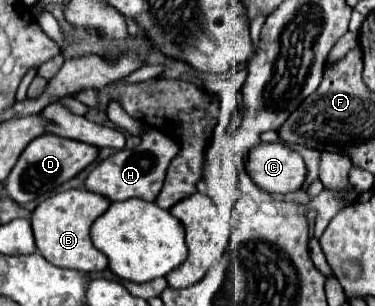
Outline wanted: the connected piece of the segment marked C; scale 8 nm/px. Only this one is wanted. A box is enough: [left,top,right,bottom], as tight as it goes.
[245,143,305,193]

